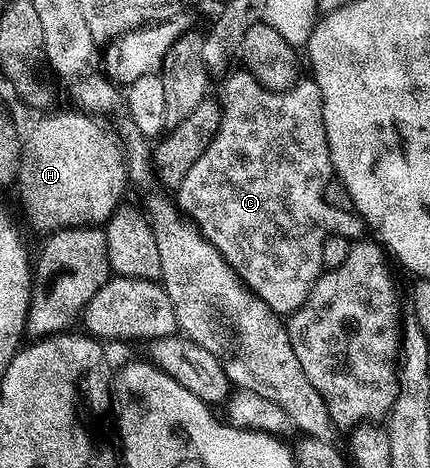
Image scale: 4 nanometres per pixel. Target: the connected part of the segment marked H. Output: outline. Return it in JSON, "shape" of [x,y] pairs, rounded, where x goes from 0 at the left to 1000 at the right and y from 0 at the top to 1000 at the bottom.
{"shape":[[[202,239],[174,244],[119,244],[100,252],[51,297],[49,335],[40,365],[40,400],[53,421],[53,449],[81,491],[126,496],[163,483],[237,485],[258,455],[288,429],[286,412],[300,400],[295,342],[286,314],[237,269],[228,250]]]}

